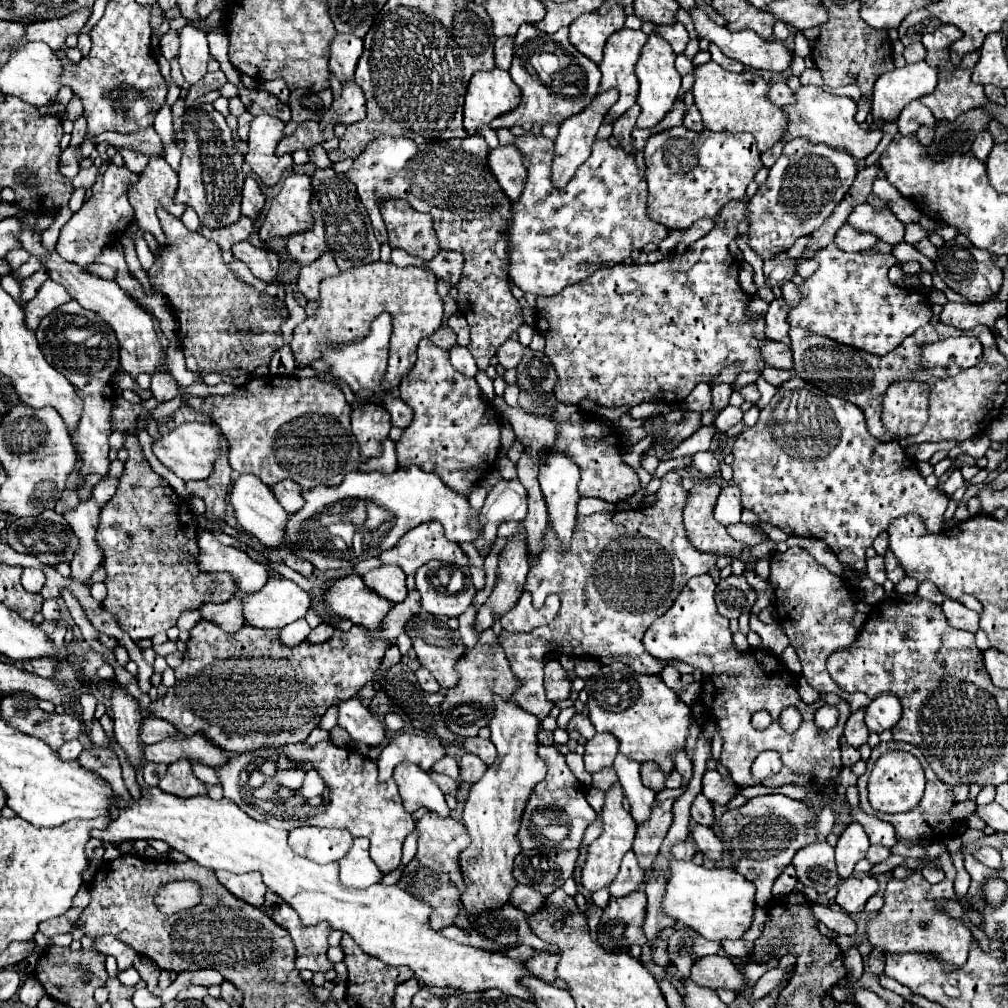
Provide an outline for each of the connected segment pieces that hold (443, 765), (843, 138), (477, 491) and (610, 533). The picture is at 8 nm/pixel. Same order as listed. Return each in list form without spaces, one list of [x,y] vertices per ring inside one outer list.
[[[446,755],[444,759],[440,759],[436,765],[432,765],[432,771],[438,771],[438,773],[446,773],[450,775],[452,779],[460,779],[460,773],[458,773],[458,759],[454,755]]]
[[[802,85],[794,93],[796,101],[792,105],[786,105],[784,111],[790,117],[790,127],[786,129],[786,139],[794,137],[806,137],[812,143],[828,143],[832,147],[842,147],[848,149],[856,159],[868,157],[876,145],[882,139],[882,131],[864,131],[860,125],[854,121],[856,115],[856,101],[850,97],[834,95],[826,91],[826,87],[814,87],[814,85]]]
[[[474,485],[474,487],[472,487],[470,490],[470,495],[468,496],[471,507],[480,511],[484,504],[486,495],[487,491],[483,487]]]
[[[668,471],[656,491],[656,501],[644,509],[622,509],[612,513],[596,513],[590,517],[578,515],[572,543],[560,549],[558,535],[550,525],[542,539],[542,551],[534,557],[526,589],[534,601],[544,601],[546,595],[556,593],[562,607],[556,619],[530,633],[500,633],[498,641],[520,679],[514,699],[536,717],[548,717],[554,707],[544,695],[542,661],[548,653],[570,657],[596,657],[600,663],[620,661],[636,673],[658,675],[664,661],[654,659],[642,647],[642,635],[652,621],[664,615],[682,593],[686,583],[702,573],[708,573],[716,557],[696,551],[682,525],[682,509],[686,505],[686,491],[680,485],[680,475]]]

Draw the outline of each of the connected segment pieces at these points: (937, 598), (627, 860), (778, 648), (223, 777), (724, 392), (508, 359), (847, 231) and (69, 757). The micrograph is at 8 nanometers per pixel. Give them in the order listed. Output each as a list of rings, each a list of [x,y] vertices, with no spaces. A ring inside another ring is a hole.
[[[922,581],[922,583],[918,585],[916,595],[918,595],[918,597],[922,597],[922,599],[932,601],[932,603],[936,603],[936,605],[942,605],[942,601],[946,599],[946,595],[944,595],[944,593],[940,593],[940,591],[938,591],[938,587],[936,587],[934,583],[930,583],[930,581]]]
[[[628,851],[624,855],[624,859],[622,859],[620,873],[616,875],[616,879],[608,887],[610,895],[612,897],[626,897],[626,895],[630,895],[632,891],[638,889],[638,883],[642,881],[642,877],[644,877],[644,871],[638,867],[634,851]]]
[[[750,612],[750,630],[759,634],[763,648],[779,656],[790,644],[790,641],[780,623],[764,624]]]
[[[250,752],[239,754],[234,761],[230,761],[230,765],[224,765],[224,767],[216,767],[218,771],[218,777],[222,781],[222,789],[224,789],[224,797],[236,801],[242,809],[246,807],[244,803],[244,795],[240,793],[242,791],[242,785],[240,785],[240,773],[246,769],[246,765],[251,762],[252,755]]]
[[[714,383],[712,385],[712,409],[724,409],[730,401],[732,385],[726,383]]]
[[[508,339],[506,343],[502,343],[502,345],[498,347],[498,353],[496,353],[498,363],[500,363],[504,369],[516,367],[516,365],[520,363],[522,355],[524,355],[524,345],[522,345],[520,341],[512,341],[512,339]]]
[[[844,223],[844,225],[840,227],[840,231],[836,233],[836,239],[834,239],[834,243],[836,243],[842,251],[866,251],[866,249],[872,249],[878,241],[880,241],[880,239],[874,237],[872,233],[854,229],[850,223]]]
[[[74,739],[74,741],[68,741],[66,745],[60,747],[58,757],[60,757],[62,761],[74,761],[74,759],[78,759],[78,755],[82,753],[82,749],[84,749],[84,747],[80,745],[80,741]]]

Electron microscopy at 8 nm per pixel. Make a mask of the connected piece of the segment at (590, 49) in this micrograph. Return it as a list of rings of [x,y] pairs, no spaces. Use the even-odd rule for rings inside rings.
[[[612,5],[612,9],[606,15],[582,15],[570,25],[570,43],[588,59],[600,63],[606,39],[614,31],[624,27],[624,19],[626,15],[622,5]]]

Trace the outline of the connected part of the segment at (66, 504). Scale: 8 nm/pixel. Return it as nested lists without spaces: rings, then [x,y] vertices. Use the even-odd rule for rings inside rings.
[[[66,487],[66,489],[64,489],[64,493],[62,493],[62,499],[60,499],[60,501],[58,501],[58,505],[54,507],[54,511],[62,514],[66,509],[74,509],[78,503],[80,503],[80,499],[78,499],[76,491],[74,491],[74,489],[70,489],[70,487]]]

